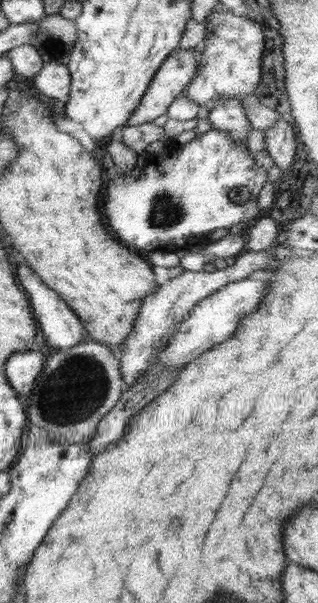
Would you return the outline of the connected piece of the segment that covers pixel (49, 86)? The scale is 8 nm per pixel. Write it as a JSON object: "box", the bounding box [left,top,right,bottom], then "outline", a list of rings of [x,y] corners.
{"box":[32,61,71,106],"outline":[[[59,61],[45,63],[42,69],[32,78],[36,89],[44,97],[60,99],[60,103],[58,103],[60,106],[69,101],[71,73],[65,63]]]}

